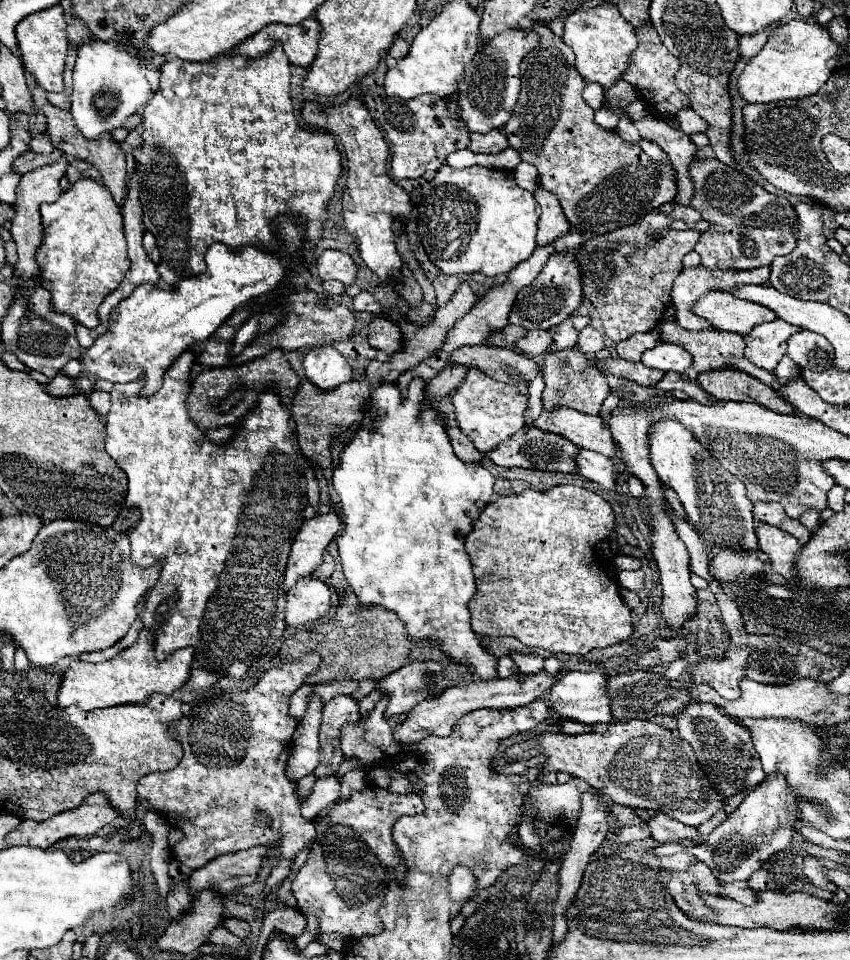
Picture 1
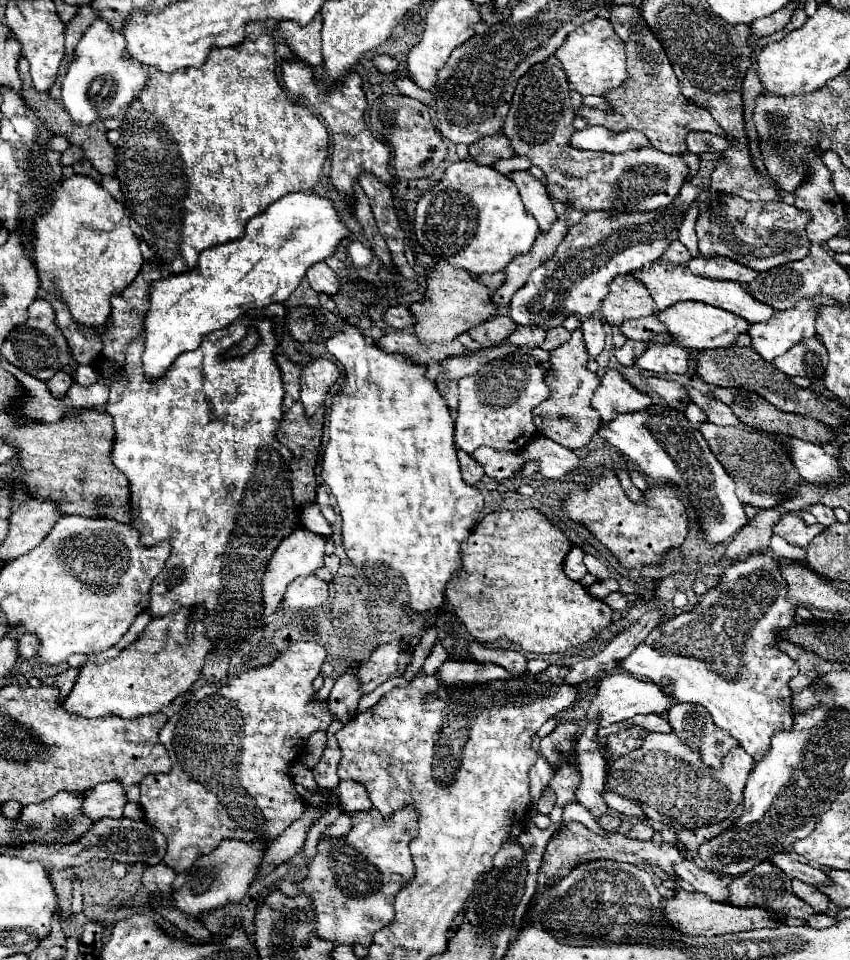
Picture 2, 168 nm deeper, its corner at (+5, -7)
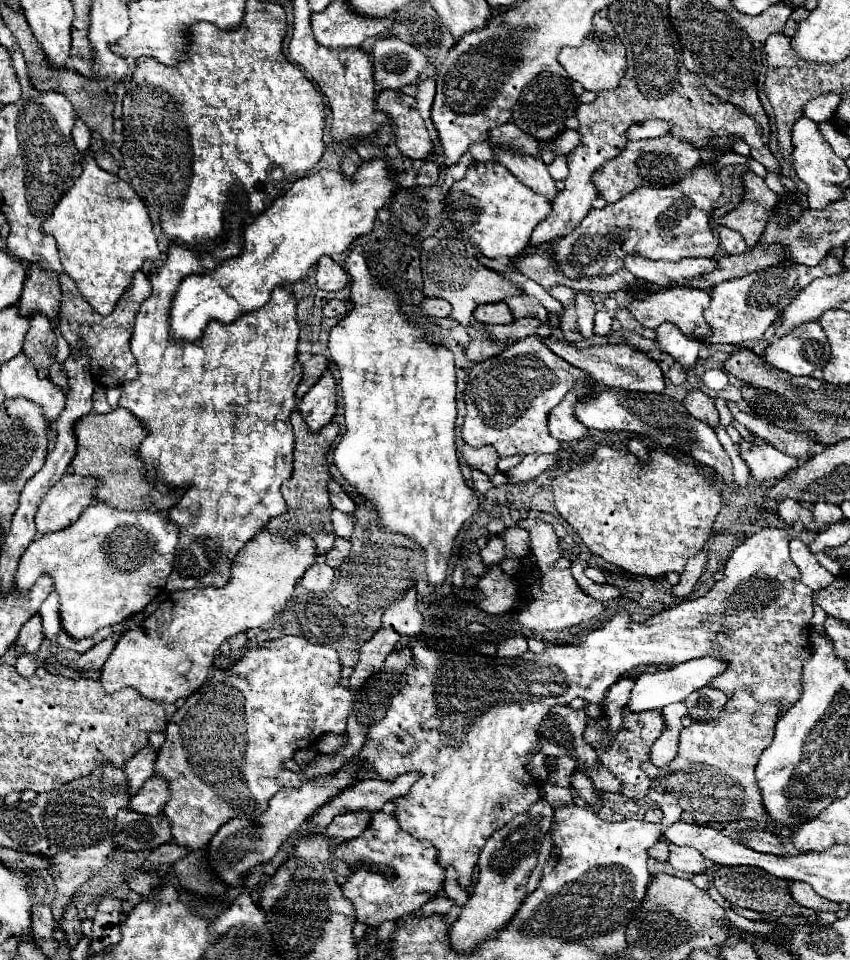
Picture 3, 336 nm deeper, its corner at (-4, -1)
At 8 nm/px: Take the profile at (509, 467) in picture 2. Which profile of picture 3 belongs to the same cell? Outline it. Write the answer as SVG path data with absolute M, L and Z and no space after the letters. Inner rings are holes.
M462 445L460 453L464 457L464 461L472 467L478 469L482 473L486 473L488 477L492 477L496 473L496 463L498 463L498 455L494 453L494 449L490 447L470 447L470 445Z

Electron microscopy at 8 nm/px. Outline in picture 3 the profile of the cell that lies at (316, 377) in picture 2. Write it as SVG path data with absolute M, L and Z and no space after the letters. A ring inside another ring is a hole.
M330 369L306 393L302 403L298 405L298 411L312 433L320 431L334 419L338 411L338 401L336 401L336 379L332 377Z

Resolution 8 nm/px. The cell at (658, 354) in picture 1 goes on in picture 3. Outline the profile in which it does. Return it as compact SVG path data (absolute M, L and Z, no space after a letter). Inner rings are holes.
M664 323L656 329L658 337L658 345L668 353L672 355L684 369L692 369L696 365L696 359L698 359L698 351L702 347L700 341L696 339L688 339L686 335L680 333L680 329L672 323Z

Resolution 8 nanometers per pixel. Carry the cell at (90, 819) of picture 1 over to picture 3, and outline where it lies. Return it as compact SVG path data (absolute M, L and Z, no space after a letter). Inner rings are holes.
M148 743L146 747L142 747L128 763L126 763L126 777L130 781L130 793L136 793L142 783L152 777L154 773L154 761L156 761L156 755L158 751Z

